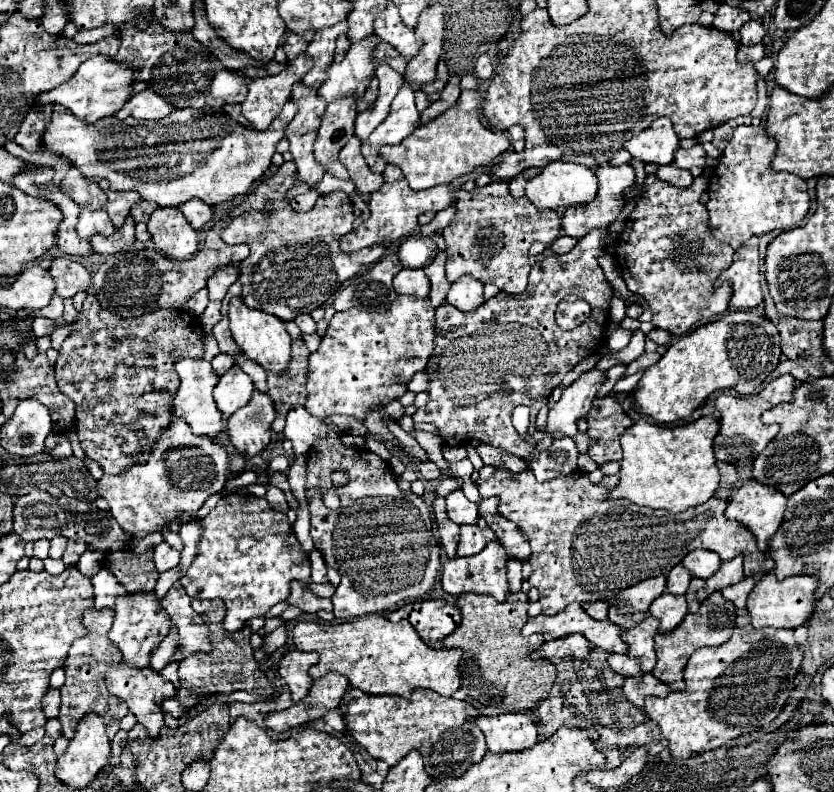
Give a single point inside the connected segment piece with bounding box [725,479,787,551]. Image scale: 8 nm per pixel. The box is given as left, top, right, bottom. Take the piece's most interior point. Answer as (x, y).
(760, 508)

